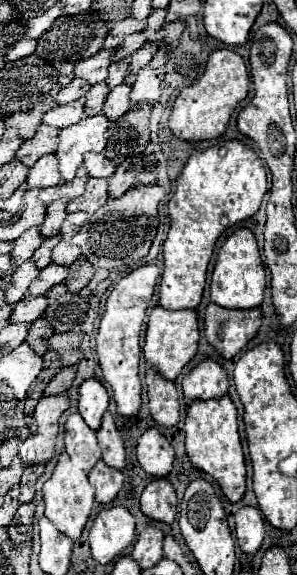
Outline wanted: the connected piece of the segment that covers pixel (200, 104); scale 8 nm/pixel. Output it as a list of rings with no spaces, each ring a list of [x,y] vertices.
[[[228,47],[212,51],[202,79],[192,87],[182,89],[182,93],[174,101],[170,115],[172,133],[188,143],[218,139],[226,131],[234,109],[248,97],[248,89],[250,89],[250,75],[244,59]]]

